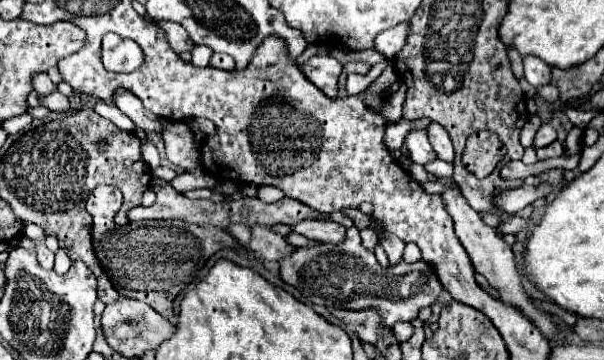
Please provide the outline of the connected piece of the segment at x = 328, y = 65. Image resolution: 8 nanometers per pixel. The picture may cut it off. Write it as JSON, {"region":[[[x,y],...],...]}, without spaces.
{"region":[[[312,56],[304,68],[304,76],[316,84],[328,98],[338,98],[338,76],[342,72],[342,64],[330,56]]]}

